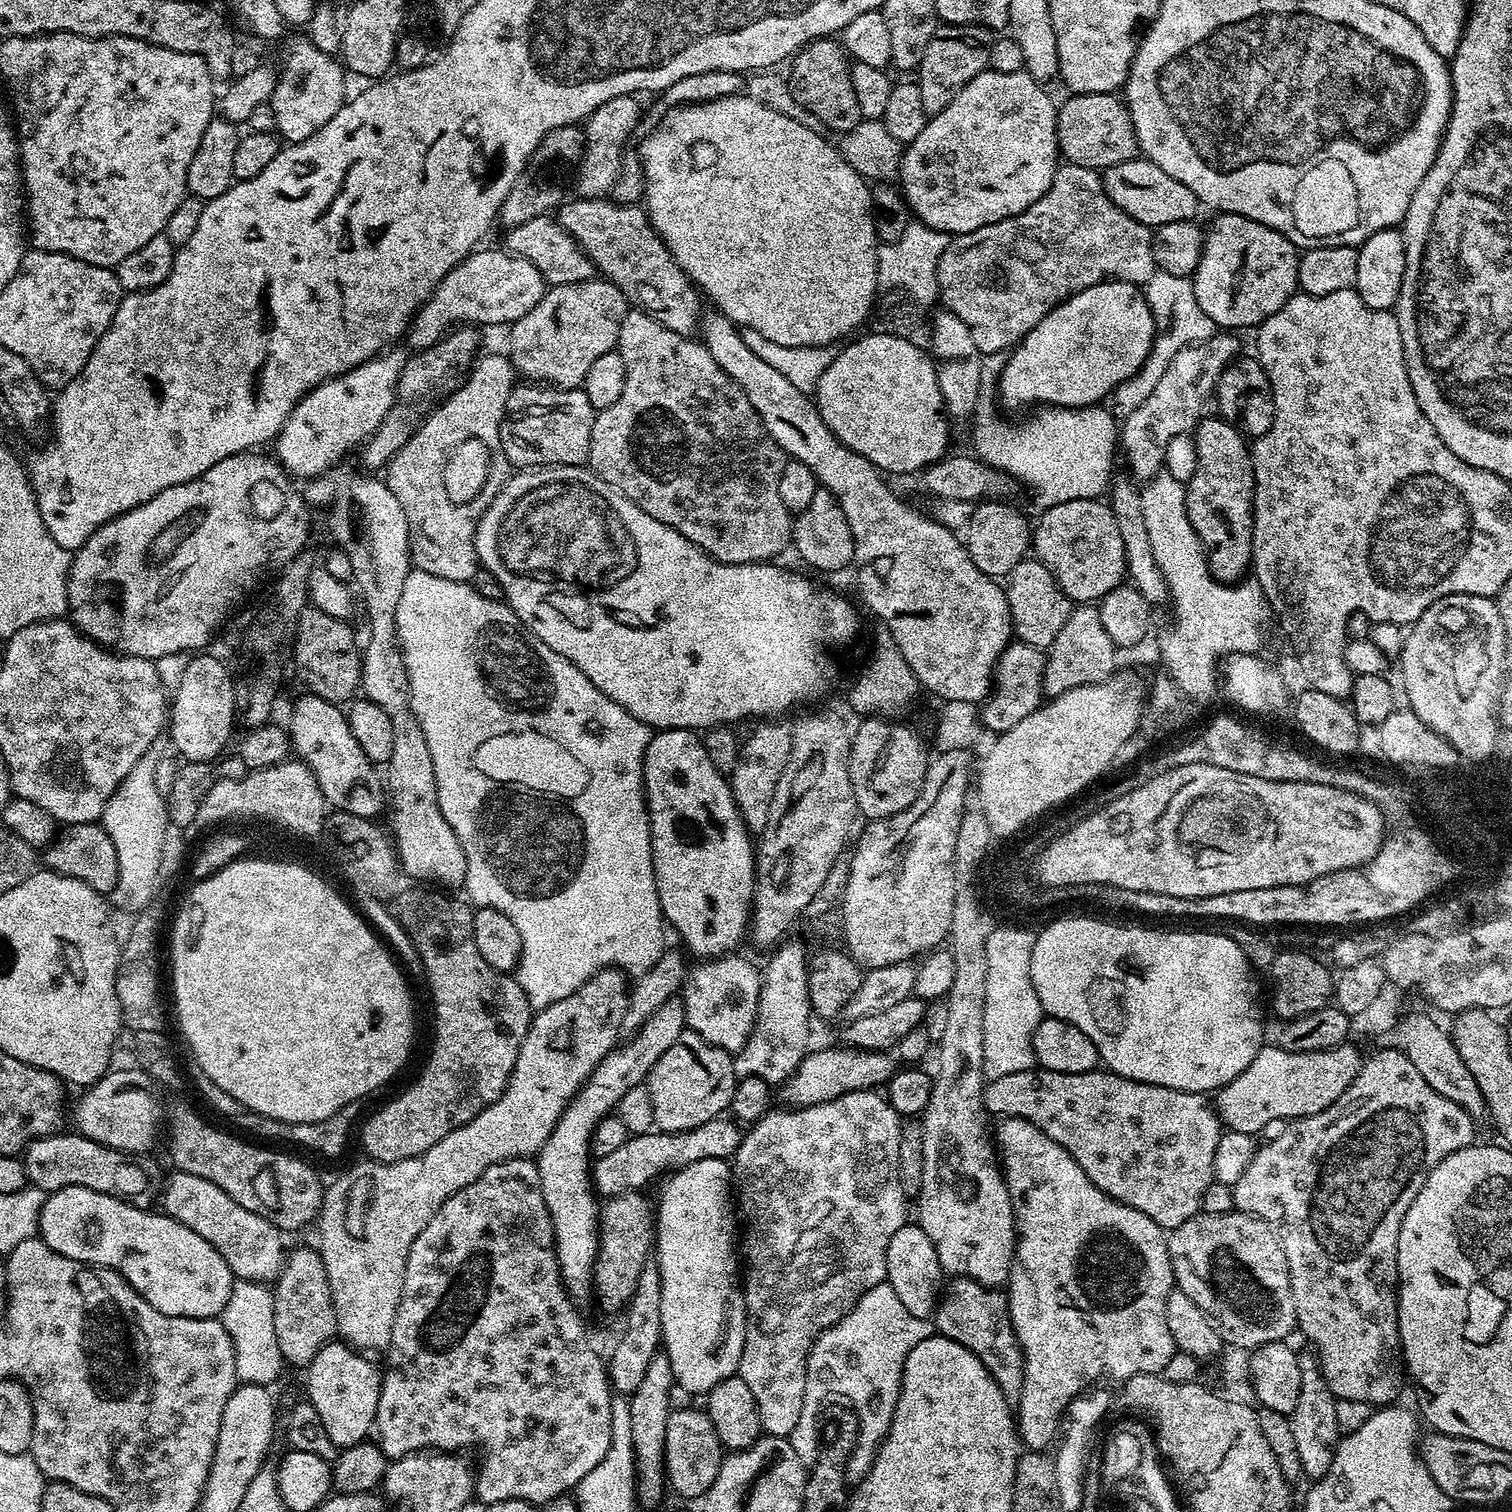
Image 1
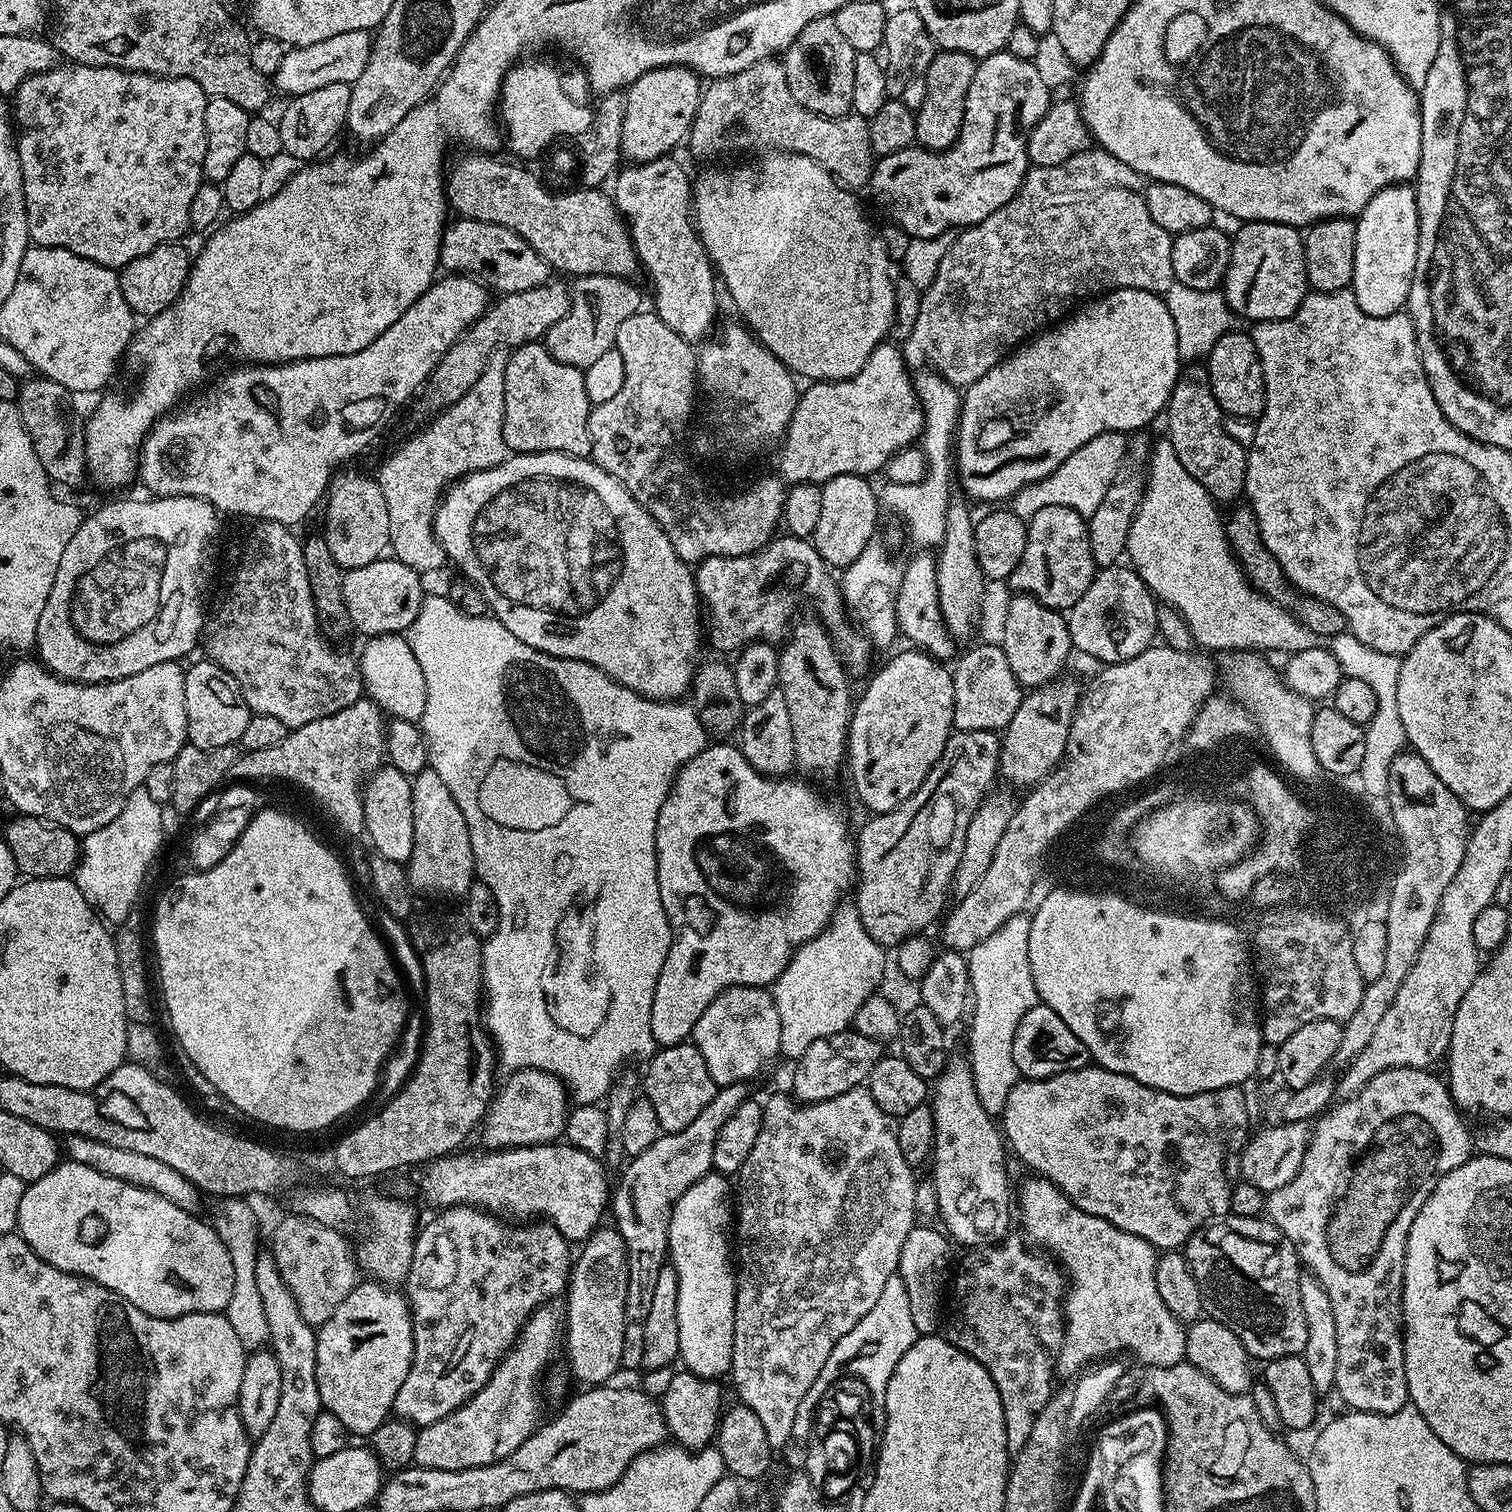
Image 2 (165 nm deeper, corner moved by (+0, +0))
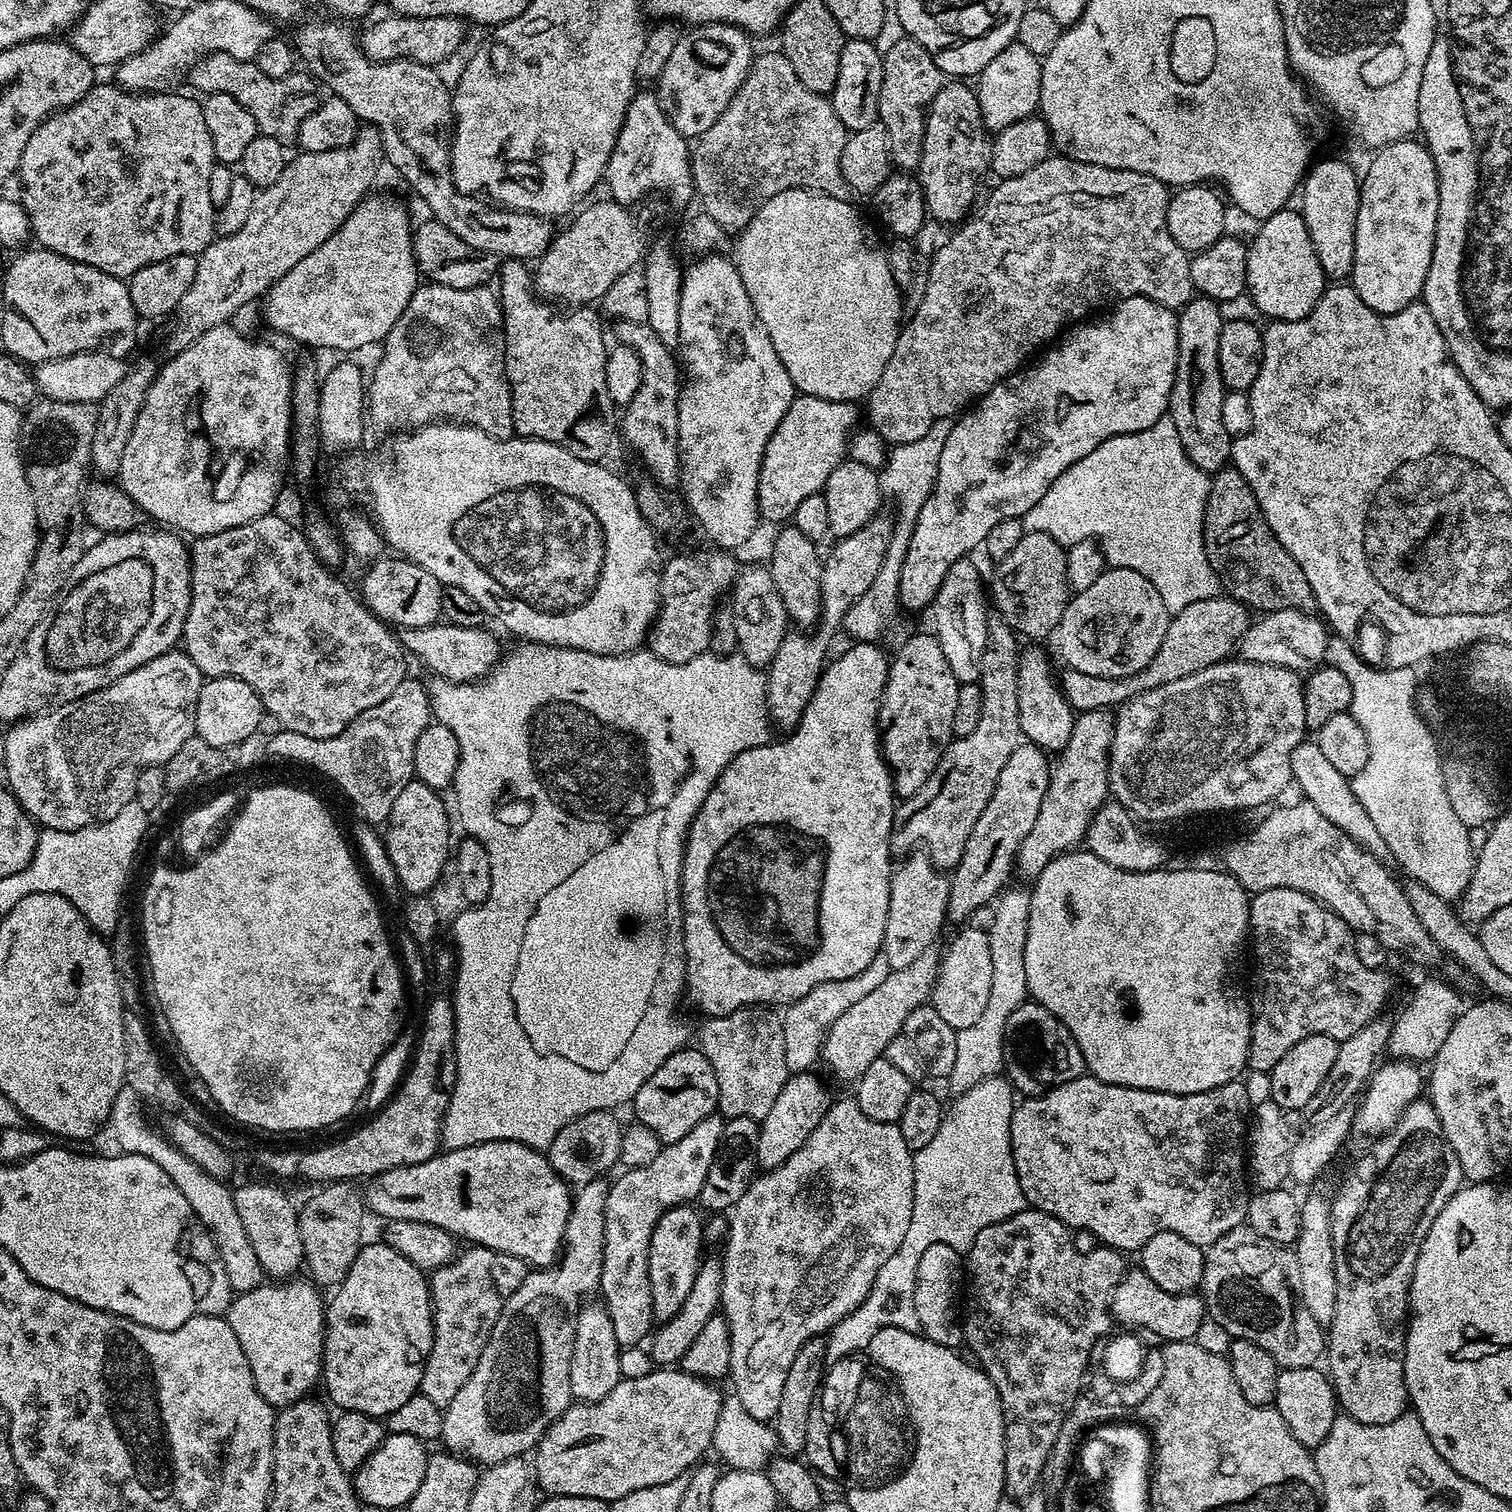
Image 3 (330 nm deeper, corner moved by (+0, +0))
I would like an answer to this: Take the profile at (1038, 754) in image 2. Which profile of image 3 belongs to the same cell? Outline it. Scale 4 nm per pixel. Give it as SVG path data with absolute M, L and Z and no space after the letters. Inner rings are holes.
M1027 742L1018 745L1014 754L1010 754L1007 759L1006 766L1002 766L1002 774L998 774L994 794L990 794L986 810L978 814L978 822L974 822L974 830L970 830L970 838L966 838L966 850L959 864L950 872L947 919L951 923L953 920L956 926L963 925L967 916L974 915L979 908L987 909L1005 890L1008 875L1014 872L1022 838L1026 838L1030 826L1034 826L1034 818L1038 818L1042 798L1046 798L1049 775L1049 753L1044 752L1037 744Z

